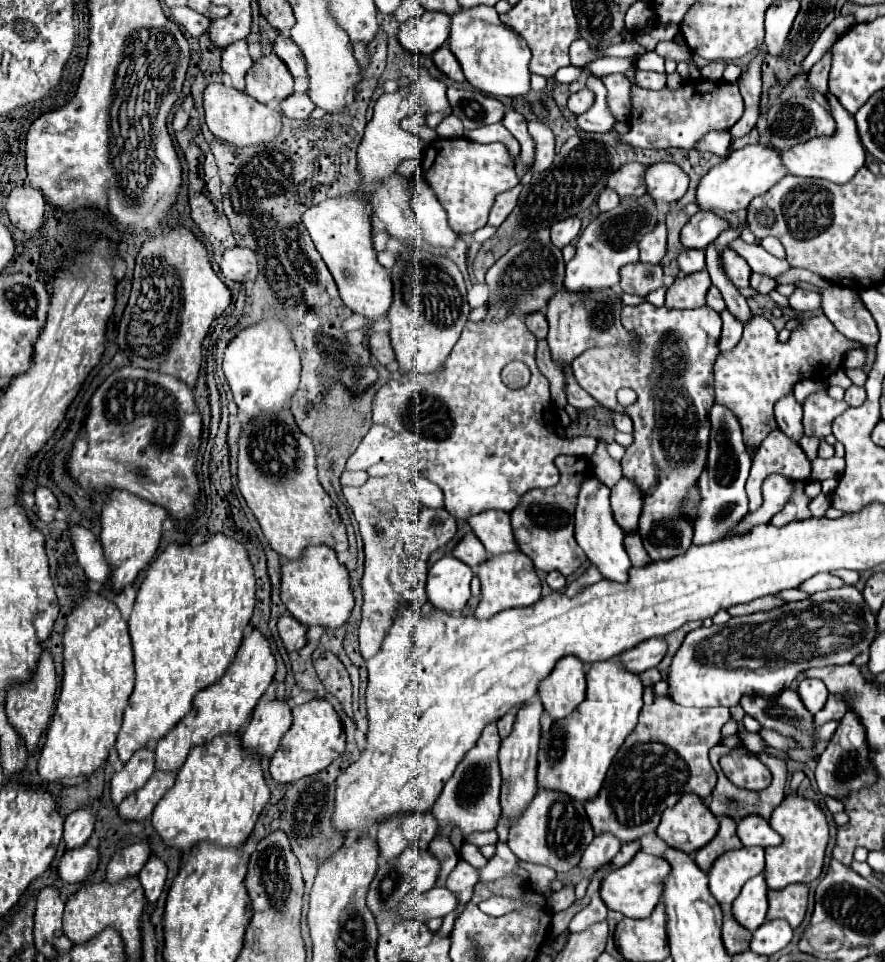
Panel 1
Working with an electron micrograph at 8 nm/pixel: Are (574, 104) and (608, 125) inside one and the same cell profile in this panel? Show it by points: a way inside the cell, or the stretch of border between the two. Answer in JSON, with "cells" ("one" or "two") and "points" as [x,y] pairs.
{"cells":"two","points":[[577,116],[585,114],[593,106],[594,93],[588,87]]}

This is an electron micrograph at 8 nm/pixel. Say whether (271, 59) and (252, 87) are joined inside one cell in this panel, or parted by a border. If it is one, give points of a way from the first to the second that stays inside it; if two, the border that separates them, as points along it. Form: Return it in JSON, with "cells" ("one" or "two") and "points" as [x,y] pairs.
{"cells":"one","points":[[263,76]]}

